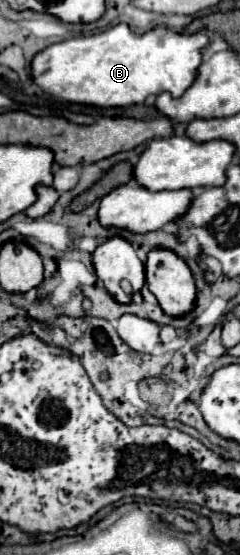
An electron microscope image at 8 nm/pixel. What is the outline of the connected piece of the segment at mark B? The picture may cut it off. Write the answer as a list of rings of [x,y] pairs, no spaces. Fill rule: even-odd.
[[[117,24],[101,34],[79,36],[71,40],[63,40],[59,44],[51,44],[41,50],[31,62],[33,82],[51,96],[57,96],[63,102],[89,104],[99,108],[119,108],[141,104],[151,94],[169,92],[171,96],[181,96],[195,80],[197,68],[201,64],[201,52],[207,46],[207,36],[203,32],[197,34],[181,34],[167,28],[153,28],[147,34],[133,34],[127,24]]]

